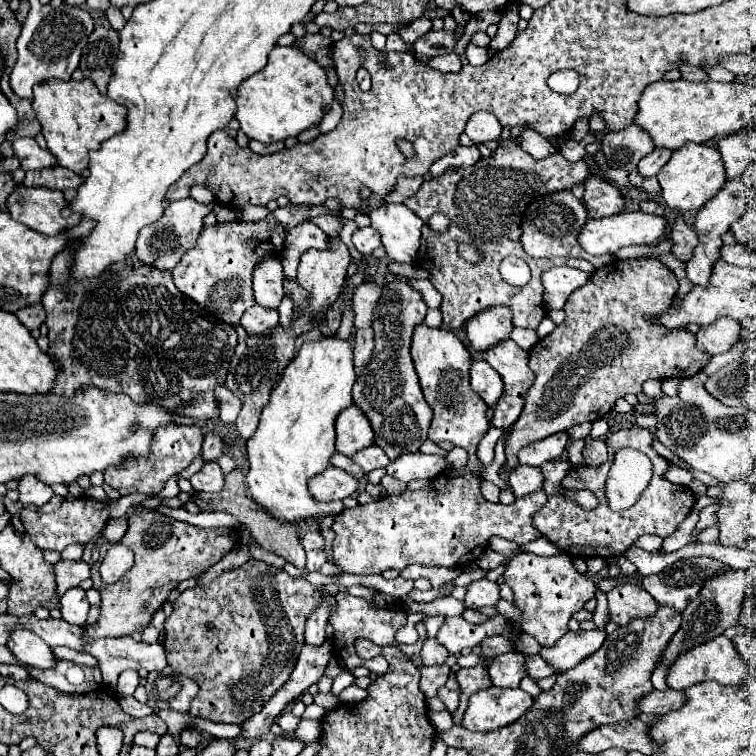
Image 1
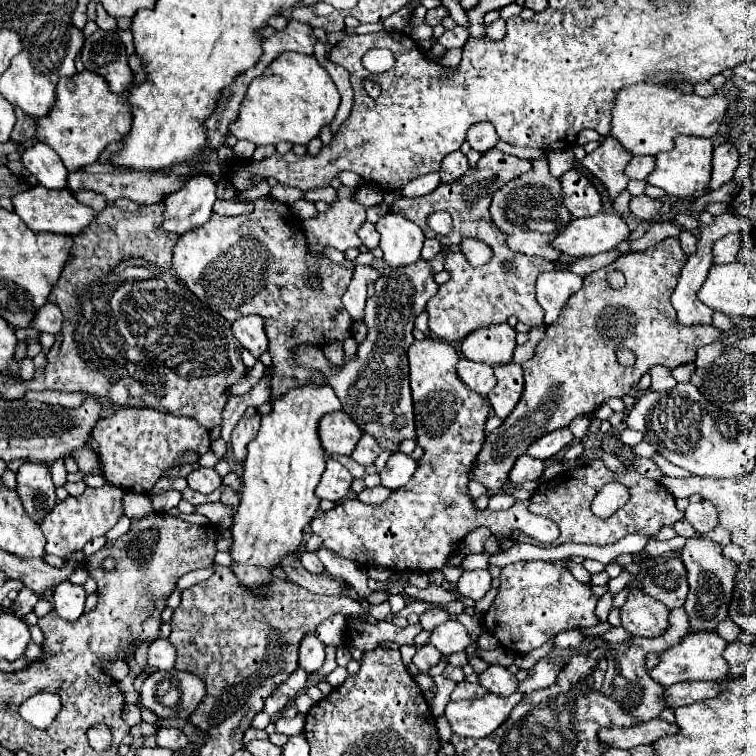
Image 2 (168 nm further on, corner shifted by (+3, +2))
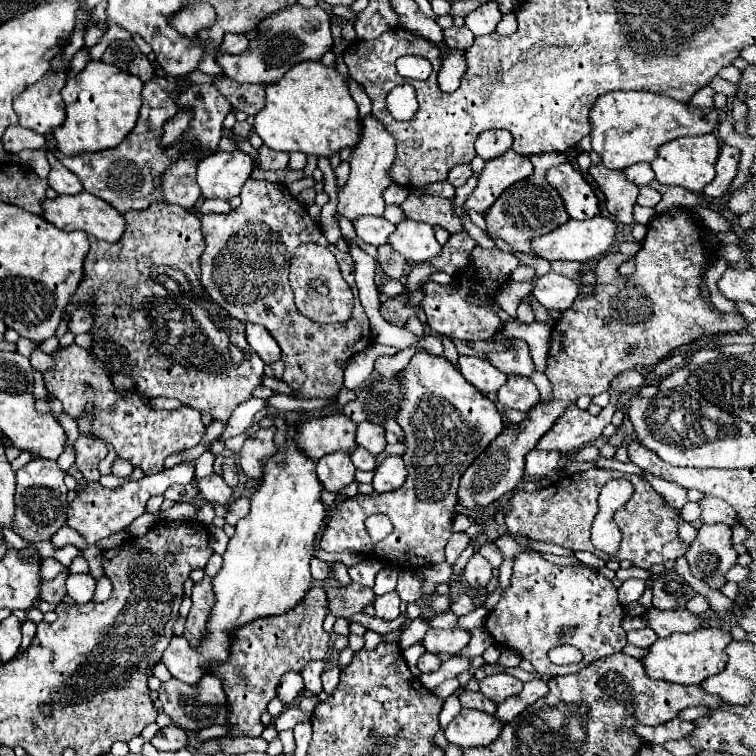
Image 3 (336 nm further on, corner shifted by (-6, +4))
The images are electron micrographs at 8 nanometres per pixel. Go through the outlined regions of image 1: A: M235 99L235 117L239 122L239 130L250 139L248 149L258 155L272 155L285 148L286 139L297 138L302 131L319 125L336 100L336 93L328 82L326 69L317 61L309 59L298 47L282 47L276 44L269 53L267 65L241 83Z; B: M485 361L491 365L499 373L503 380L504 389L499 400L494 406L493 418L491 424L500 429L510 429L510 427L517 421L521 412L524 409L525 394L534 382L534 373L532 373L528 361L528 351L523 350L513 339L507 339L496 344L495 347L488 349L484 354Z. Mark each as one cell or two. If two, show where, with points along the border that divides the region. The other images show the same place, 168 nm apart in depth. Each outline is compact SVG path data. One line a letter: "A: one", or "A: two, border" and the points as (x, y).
A: two, border (250, 140), (259, 140), (264, 143), (278, 140), (283, 142)
B: one

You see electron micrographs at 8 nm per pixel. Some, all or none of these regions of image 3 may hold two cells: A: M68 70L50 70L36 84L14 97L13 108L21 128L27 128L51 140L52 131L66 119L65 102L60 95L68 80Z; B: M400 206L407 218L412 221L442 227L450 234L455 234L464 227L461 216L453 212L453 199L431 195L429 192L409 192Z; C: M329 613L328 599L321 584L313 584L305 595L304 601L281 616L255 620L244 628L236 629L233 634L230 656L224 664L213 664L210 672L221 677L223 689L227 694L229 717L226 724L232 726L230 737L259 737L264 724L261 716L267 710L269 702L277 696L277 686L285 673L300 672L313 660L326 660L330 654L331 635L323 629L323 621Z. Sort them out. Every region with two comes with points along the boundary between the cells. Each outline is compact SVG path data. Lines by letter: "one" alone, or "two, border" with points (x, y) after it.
A: one
B: one
C: one

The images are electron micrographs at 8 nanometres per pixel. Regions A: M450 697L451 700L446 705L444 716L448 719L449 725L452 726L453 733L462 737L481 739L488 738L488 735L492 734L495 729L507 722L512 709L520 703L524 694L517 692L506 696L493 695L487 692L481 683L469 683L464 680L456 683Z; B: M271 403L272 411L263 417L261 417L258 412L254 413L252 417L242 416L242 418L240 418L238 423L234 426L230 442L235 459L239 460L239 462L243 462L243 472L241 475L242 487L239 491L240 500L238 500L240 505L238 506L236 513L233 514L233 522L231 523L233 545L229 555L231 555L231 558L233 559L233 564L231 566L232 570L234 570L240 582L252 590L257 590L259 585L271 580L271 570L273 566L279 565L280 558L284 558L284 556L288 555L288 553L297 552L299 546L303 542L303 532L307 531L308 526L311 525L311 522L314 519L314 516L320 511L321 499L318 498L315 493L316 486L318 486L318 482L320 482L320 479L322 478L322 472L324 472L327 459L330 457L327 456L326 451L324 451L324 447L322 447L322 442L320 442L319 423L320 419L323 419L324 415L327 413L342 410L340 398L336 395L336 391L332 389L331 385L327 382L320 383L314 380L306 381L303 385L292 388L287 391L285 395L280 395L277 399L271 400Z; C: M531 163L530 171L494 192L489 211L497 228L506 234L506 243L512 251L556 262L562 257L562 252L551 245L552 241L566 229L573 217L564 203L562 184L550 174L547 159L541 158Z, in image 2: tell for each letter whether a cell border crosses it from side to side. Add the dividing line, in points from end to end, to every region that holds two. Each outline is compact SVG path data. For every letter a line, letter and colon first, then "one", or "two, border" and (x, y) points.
A: two, border (486, 691), (479, 697), (450, 700)
B: two, border (261, 417), (257, 433), (246, 445), (246, 454), (243, 461)
C: one

